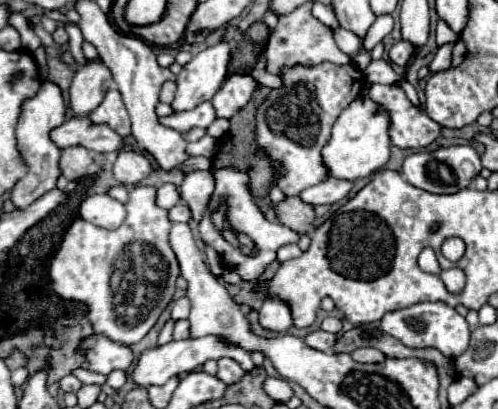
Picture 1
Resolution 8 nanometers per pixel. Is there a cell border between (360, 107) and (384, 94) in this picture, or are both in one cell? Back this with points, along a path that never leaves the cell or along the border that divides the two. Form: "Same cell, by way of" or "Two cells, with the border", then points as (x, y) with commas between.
Two cells, with the border (371, 84), (370, 97), (372, 97), (372, 99), (376, 101), (376, 103), (383, 105), (387, 109), (387, 112), (390, 114), (391, 146)

